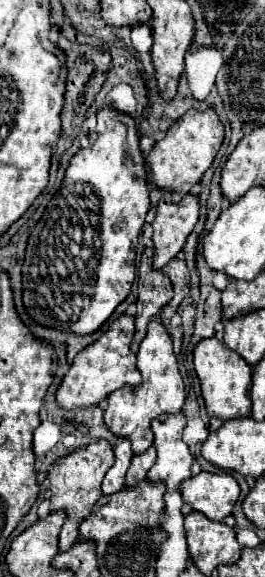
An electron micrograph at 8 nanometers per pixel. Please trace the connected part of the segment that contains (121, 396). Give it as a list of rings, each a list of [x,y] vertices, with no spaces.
[[[152,319],[152,323],[148,323],[148,333],[142,339],[140,349],[136,353],[136,365],[142,375],[142,385],[138,389],[122,387],[122,391],[114,391],[114,395],[108,397],[108,405],[104,411],[104,423],[116,437],[130,439],[132,453],[140,455],[154,441],[150,423],[158,415],[170,415],[170,413],[182,411],[184,397],[186,397],[184,383],[178,371],[178,363],[172,351],[172,339],[166,327],[158,319]]]

